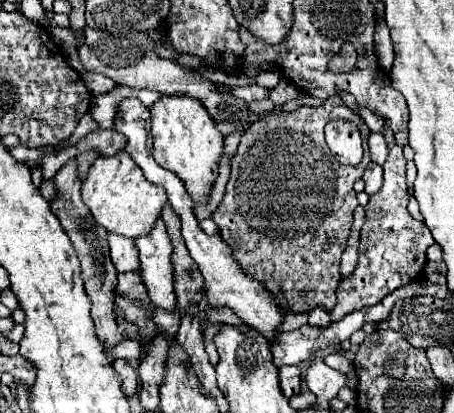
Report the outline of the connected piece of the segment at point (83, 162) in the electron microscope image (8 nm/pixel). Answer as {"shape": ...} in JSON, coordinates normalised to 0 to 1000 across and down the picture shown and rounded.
{"shape":[[[187,368],[187,373],[178,373],[170,387],[174,387],[174,421],[178,421],[178,436],[187,436],[187,426],[192,426],[192,412],[196,412],[196,402],[205,397],[205,387],[214,383],[218,373],[205,373],[205,368]]]}

